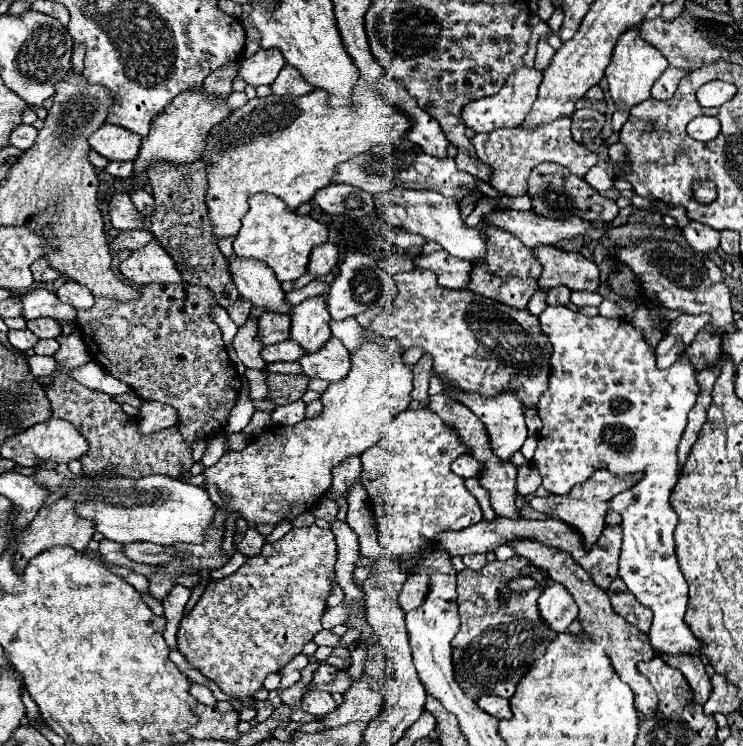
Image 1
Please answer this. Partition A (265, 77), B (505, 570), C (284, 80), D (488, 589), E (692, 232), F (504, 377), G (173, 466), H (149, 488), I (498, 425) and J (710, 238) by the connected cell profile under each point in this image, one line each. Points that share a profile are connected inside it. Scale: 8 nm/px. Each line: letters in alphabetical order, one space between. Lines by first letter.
A
B D
C
E J
F
G
H
I

